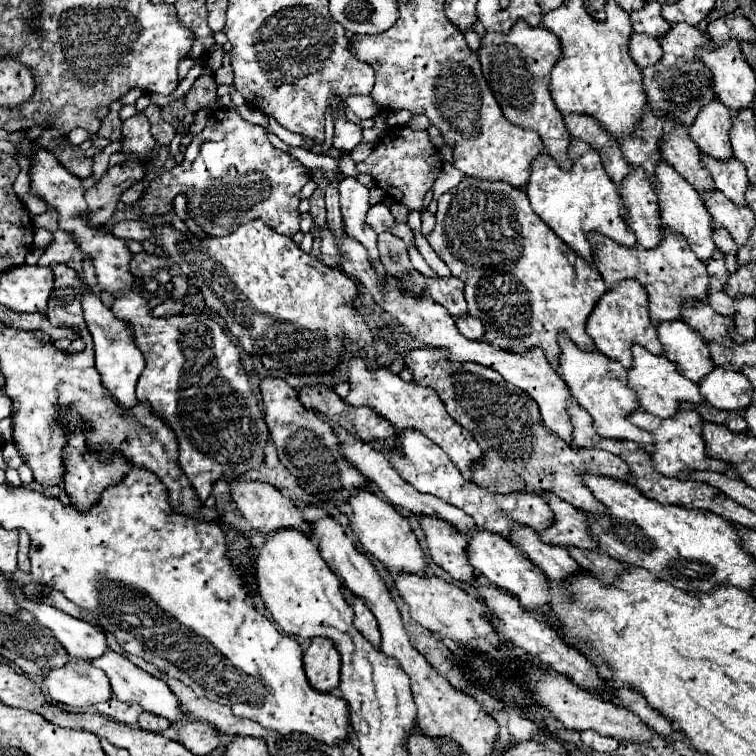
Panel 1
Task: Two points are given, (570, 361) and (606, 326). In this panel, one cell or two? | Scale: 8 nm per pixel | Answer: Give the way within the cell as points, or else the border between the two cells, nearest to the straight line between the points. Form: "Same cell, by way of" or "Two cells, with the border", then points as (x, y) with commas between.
Two cells, with the border (596, 350), (606, 355), (606, 357), (609, 357), (614, 361), (620, 362), (627, 370)

